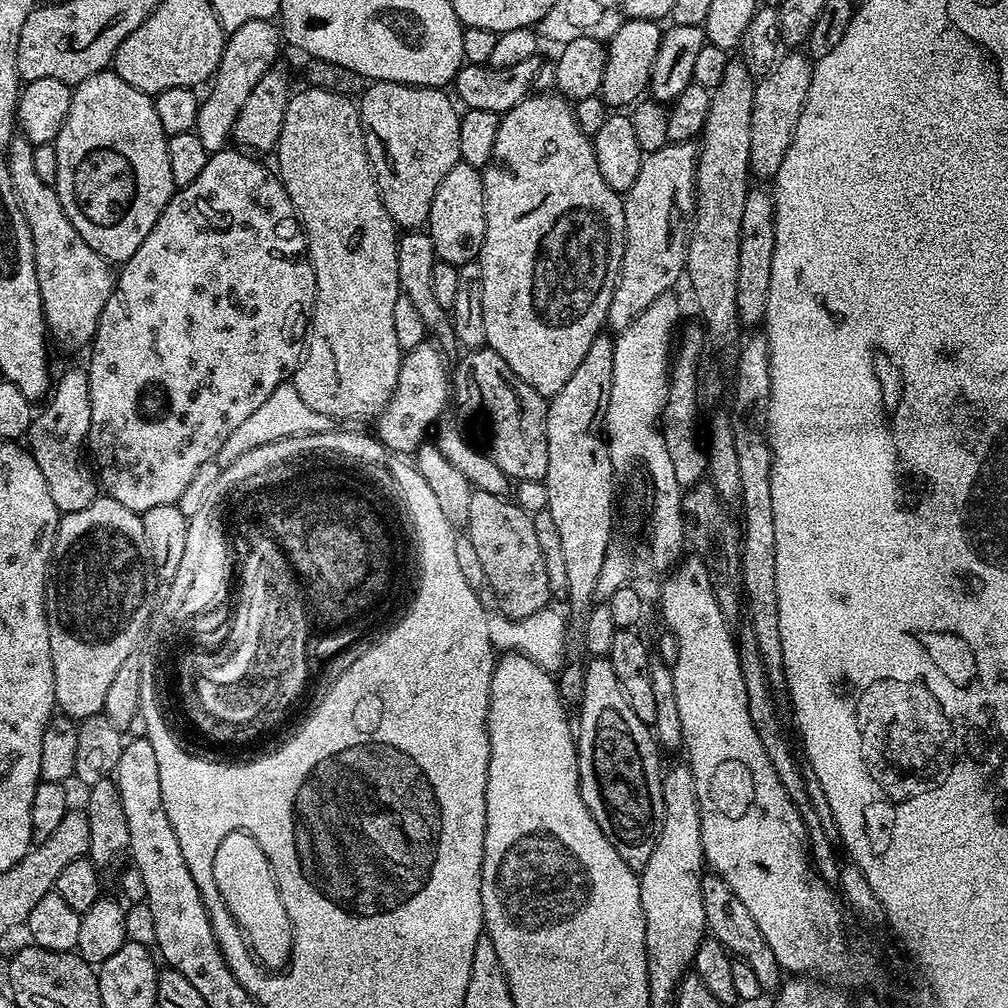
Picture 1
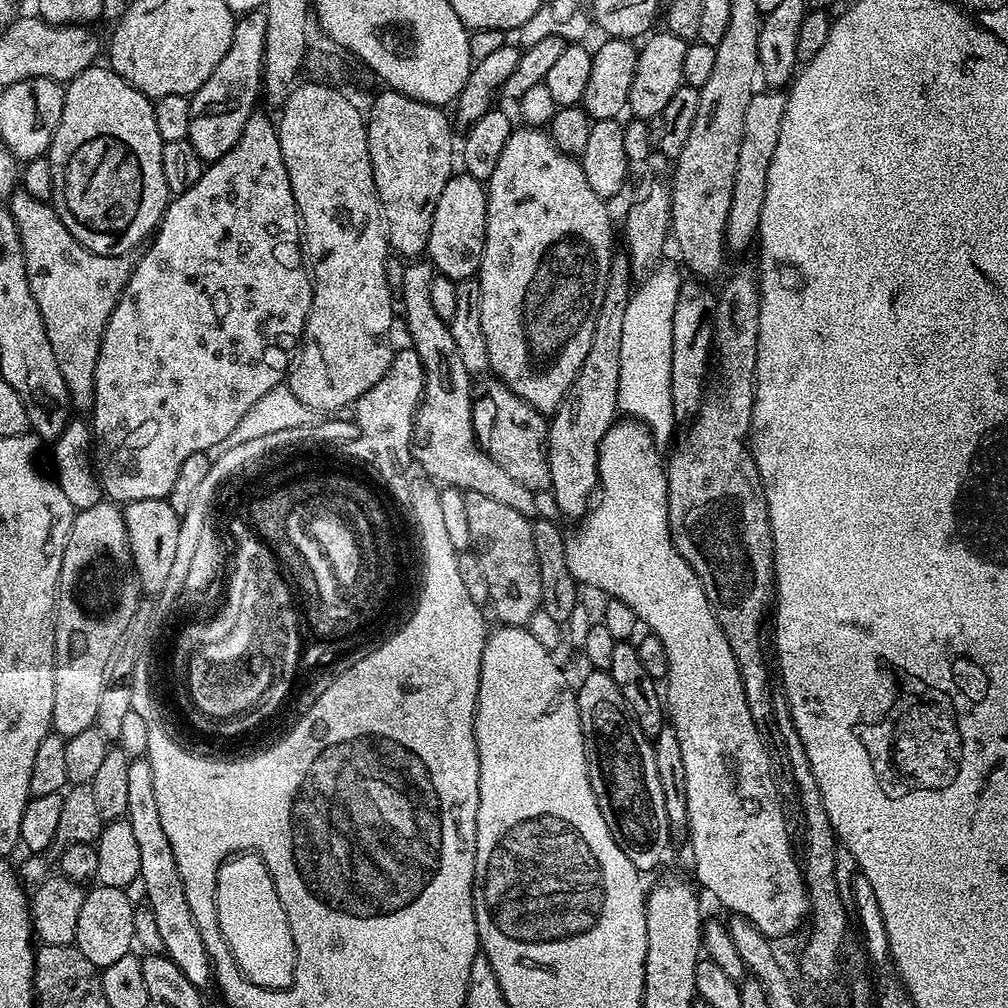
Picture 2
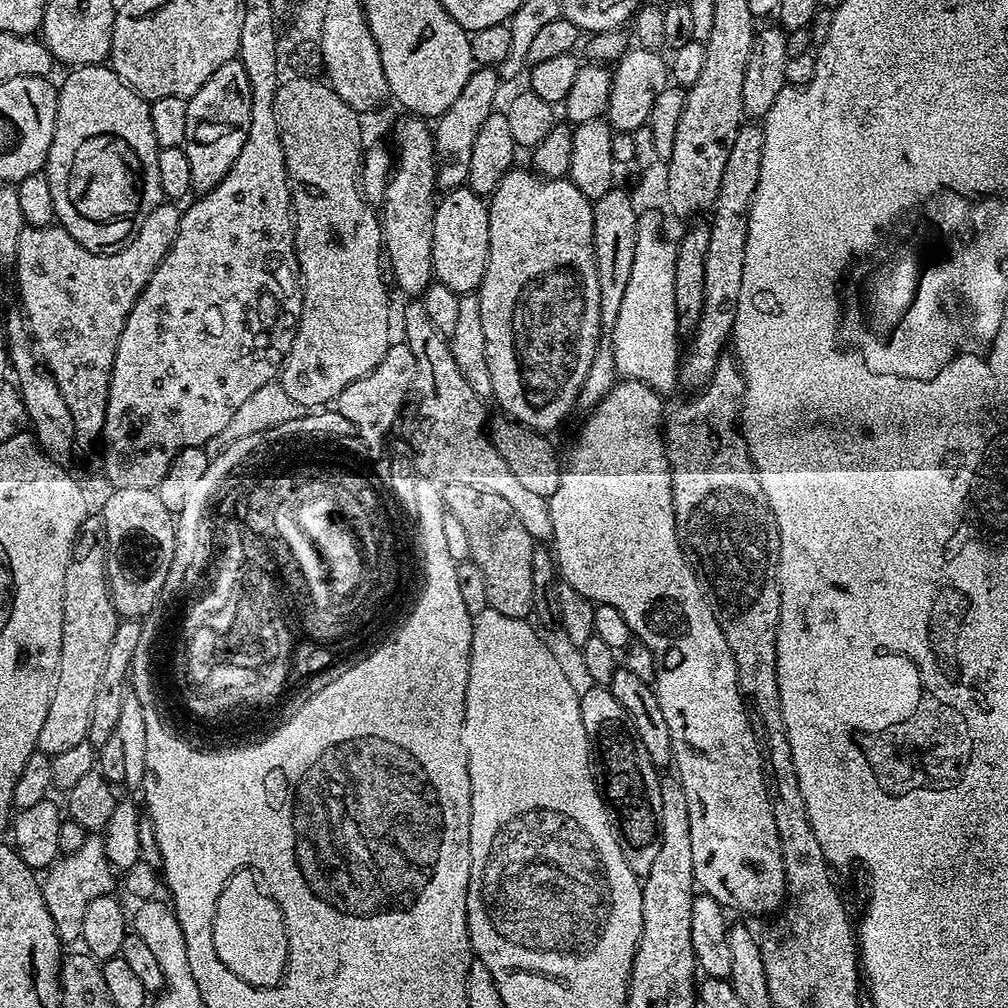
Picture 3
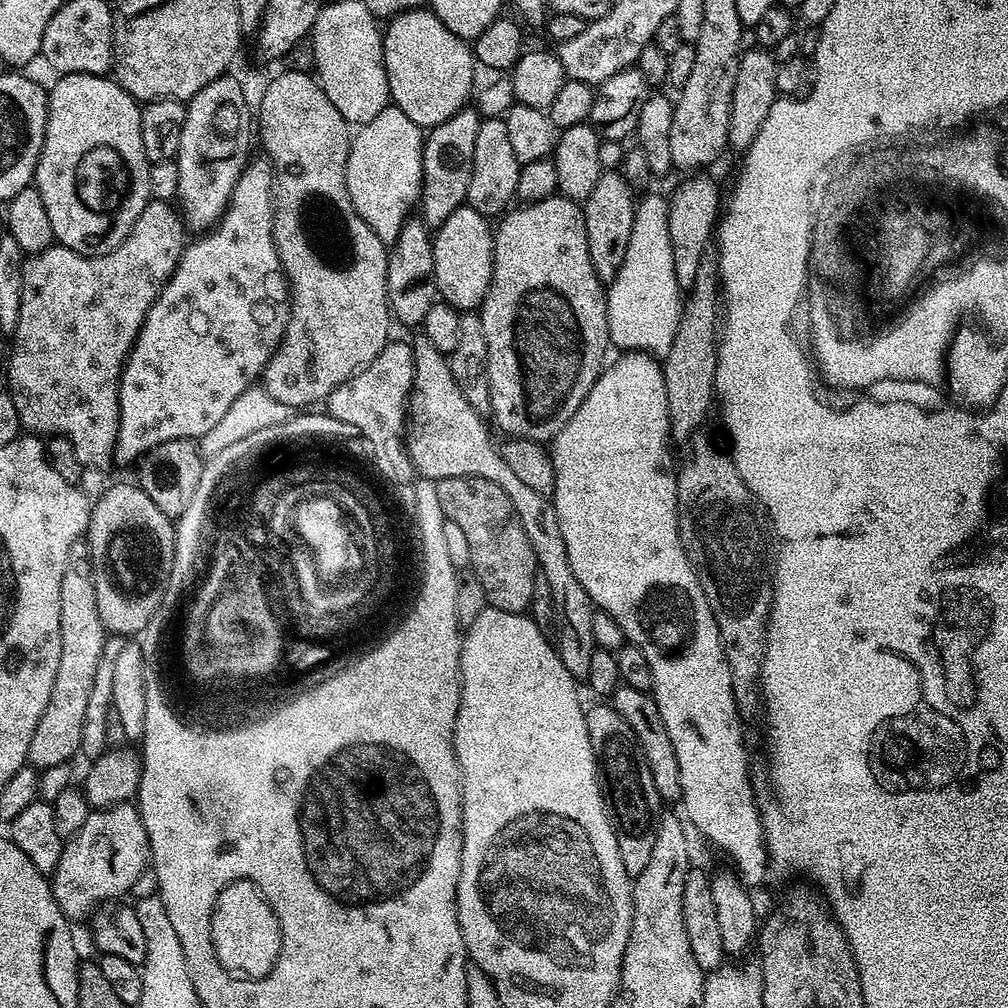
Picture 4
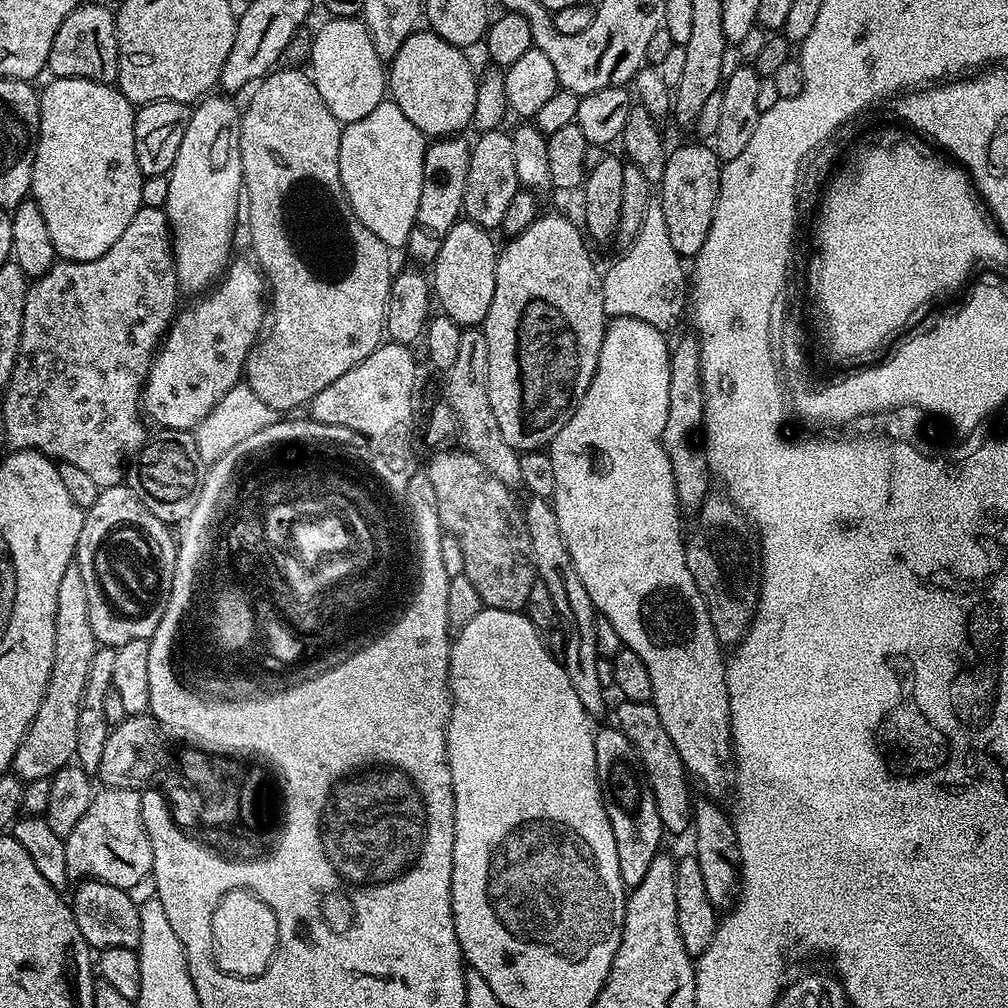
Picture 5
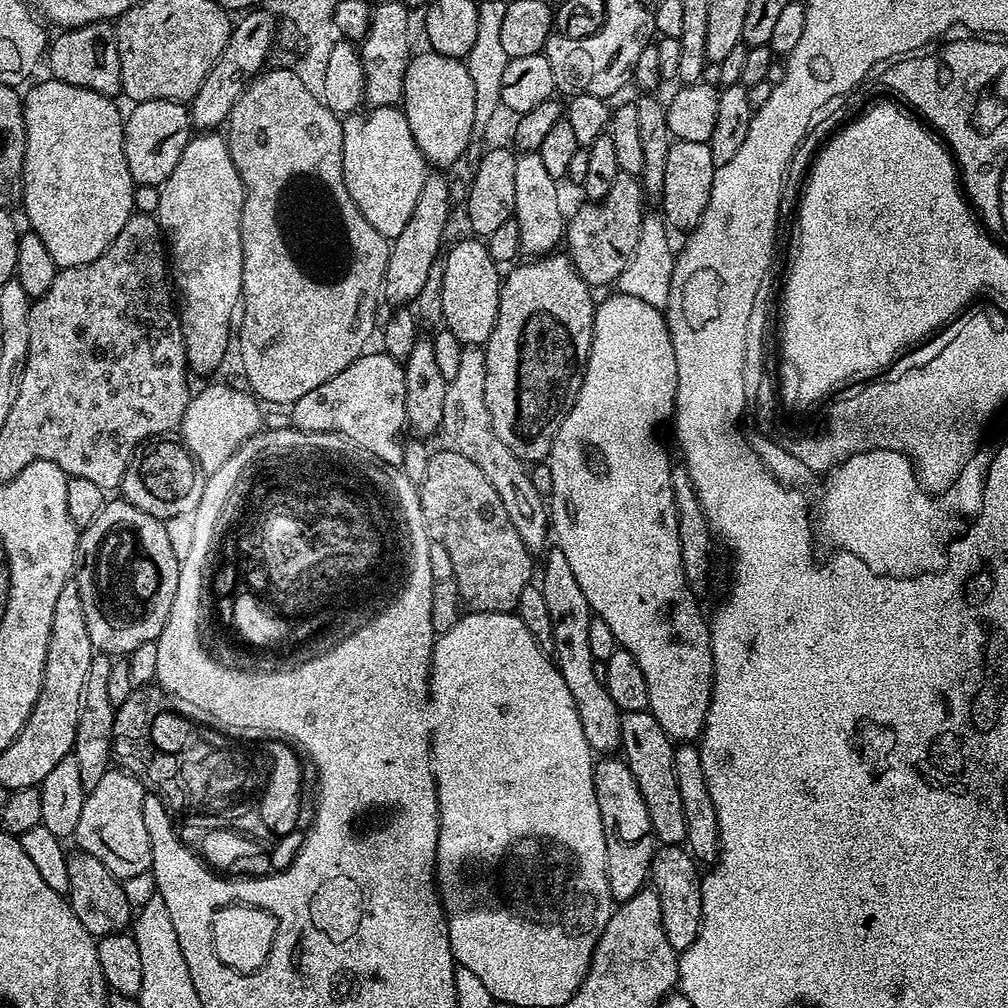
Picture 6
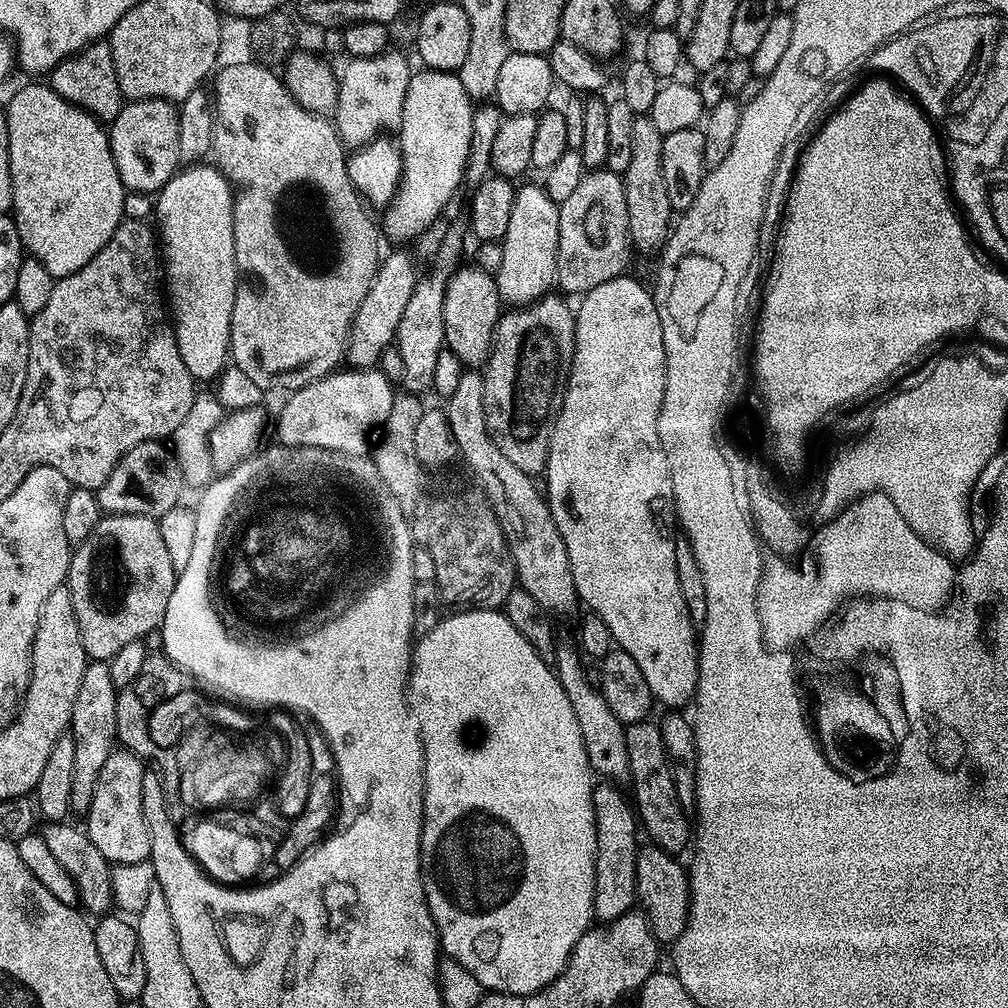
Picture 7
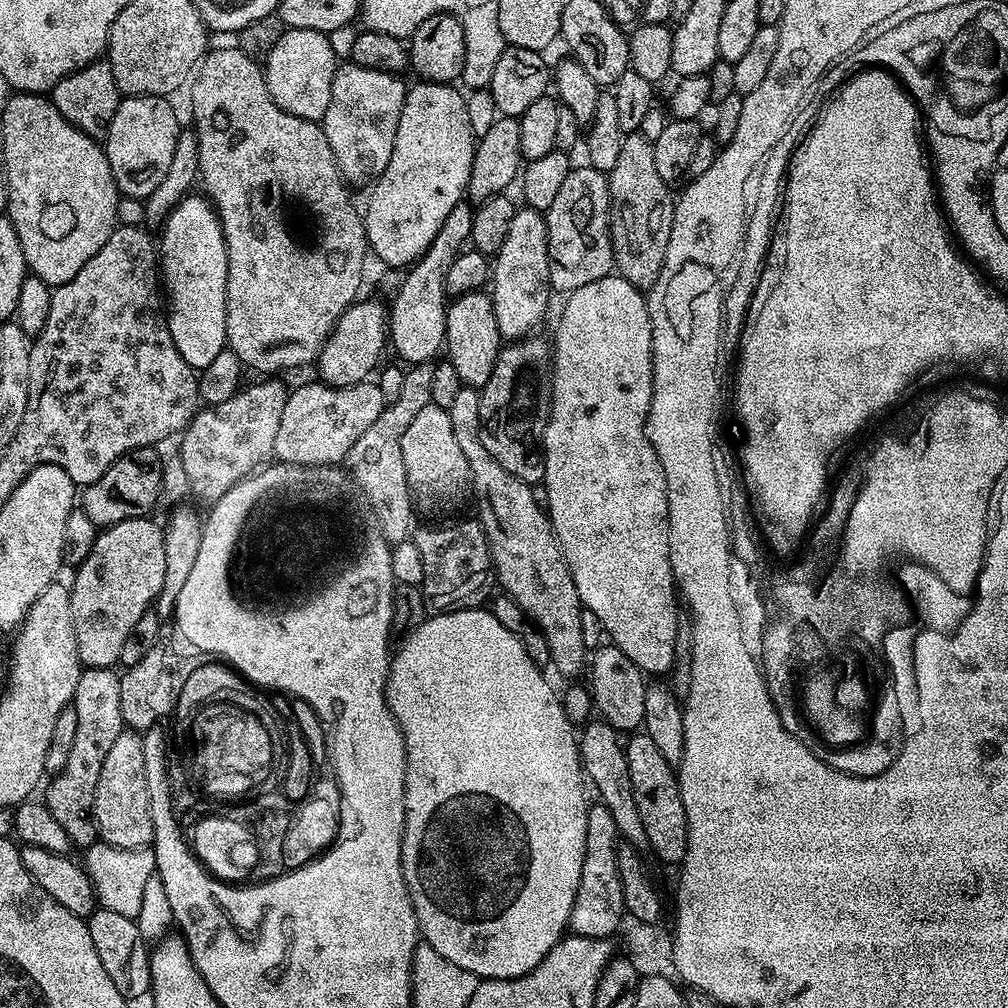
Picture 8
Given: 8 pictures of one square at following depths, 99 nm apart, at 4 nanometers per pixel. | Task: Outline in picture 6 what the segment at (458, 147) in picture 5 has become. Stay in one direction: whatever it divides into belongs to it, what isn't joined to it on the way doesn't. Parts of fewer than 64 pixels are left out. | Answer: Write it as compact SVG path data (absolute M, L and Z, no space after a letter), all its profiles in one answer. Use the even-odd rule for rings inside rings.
M432 170L427 173L409 222L396 239L391 241L382 296L385 301L389 300L392 306L407 305L412 302L408 300L414 299L427 286L428 279L432 276L432 267L435 264L437 267L438 257L445 247L444 227L447 226L448 215L452 212L452 188L440 172L443 171Z

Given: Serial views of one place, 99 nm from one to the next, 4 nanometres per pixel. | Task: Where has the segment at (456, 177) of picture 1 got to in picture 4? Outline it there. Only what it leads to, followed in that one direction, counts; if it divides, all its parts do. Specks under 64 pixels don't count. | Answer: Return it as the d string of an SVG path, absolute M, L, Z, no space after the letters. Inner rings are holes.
M467 206L454 210L432 236L432 257L436 291L443 303L457 312L479 309L484 303L492 281L492 237L493 225L489 217L478 214L478 210Z

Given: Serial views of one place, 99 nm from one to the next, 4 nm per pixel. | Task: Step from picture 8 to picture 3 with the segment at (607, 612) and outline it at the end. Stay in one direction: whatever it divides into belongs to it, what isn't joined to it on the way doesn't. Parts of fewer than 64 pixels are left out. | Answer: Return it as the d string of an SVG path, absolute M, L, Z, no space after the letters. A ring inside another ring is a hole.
M621 379L610 390L608 397L599 404L597 408L591 413L592 416L584 425L580 428L580 433L576 436L576 441L572 444L572 449L568 452L568 460L566 456L566 463L563 465L560 473L560 485L558 490L554 490L554 494L549 497L548 505L550 506L550 522L554 522L554 530L552 531L552 539L550 541L551 547L554 549L554 555L556 558L556 566L559 575L562 577L563 583L567 587L578 590L578 594L582 594L587 600L591 600L593 605L605 604L606 606L614 606L614 610L618 610L622 613L622 618L626 618L626 626L630 626L633 637L639 643L646 646L646 650L650 650L650 654L654 654L654 662L656 663L656 678L654 681L654 687L656 689L656 697L658 698L658 706L662 706L662 714L666 717L666 726L670 729L670 742L672 743L672 759L674 761L675 775L680 777L682 782L682 790L686 790L686 806L690 806L690 854L694 854L694 874L692 879L695 887L699 889L703 895L714 898L718 903L724 905L725 909L732 910L737 908L740 912L769 912L769 914L775 913L777 909L784 903L784 883L786 882L786 874L784 873L784 859L782 858L782 846L778 842L778 826L774 826L774 810L770 810L770 798L768 797L768 791L766 790L766 782L764 781L764 763L760 757L760 751L758 750L758 742L754 738L754 730L750 726L748 721L748 709L744 706L744 696L740 693L740 687L738 686L738 674L736 673L736 667L734 666L734 658L730 654L730 646L726 646L726 634L722 634L722 630L718 626L718 622L714 618L712 613L712 605L708 603L708 597L704 595L703 588L700 587L700 581L696 578L696 572L692 569L692 563L684 556L682 546L678 542L678 534L676 533L676 523L674 522L674 498L672 497L672 471L668 465L668 456L664 453L664 437L662 435L662 425L666 420L666 412L664 416L664 404L662 396L659 392L651 386L643 384L642 381L632 379Z

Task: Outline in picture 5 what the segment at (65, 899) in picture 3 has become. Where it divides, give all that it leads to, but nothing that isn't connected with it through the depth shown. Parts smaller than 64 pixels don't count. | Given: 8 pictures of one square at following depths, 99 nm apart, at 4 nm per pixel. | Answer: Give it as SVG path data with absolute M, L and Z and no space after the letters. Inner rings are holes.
M101 787L93 795L86 814L82 814L82 822L70 830L64 845L68 875L72 878L101 880L127 890L152 874L154 854L146 826L142 826L140 792L135 788Z

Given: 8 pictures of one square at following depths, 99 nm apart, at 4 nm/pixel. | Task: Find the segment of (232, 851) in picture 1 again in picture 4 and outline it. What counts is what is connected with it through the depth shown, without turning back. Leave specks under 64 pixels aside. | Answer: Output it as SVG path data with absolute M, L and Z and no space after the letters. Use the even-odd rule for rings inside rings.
M234 880L216 895L212 945L220 965L234 976L260 980L272 973L280 953L280 923L266 897L249 880Z

